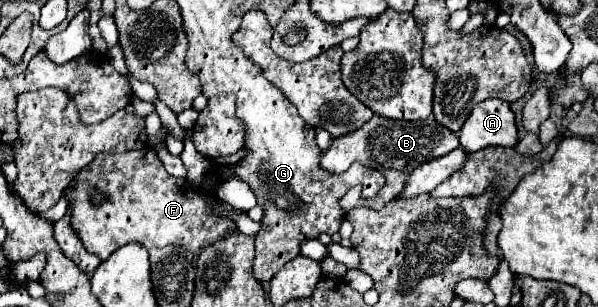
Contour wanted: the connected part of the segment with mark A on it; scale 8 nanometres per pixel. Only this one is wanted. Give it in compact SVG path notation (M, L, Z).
M499 98L483 100L463 124L459 140L465 152L477 152L487 146L513 148L519 138L511 106Z

